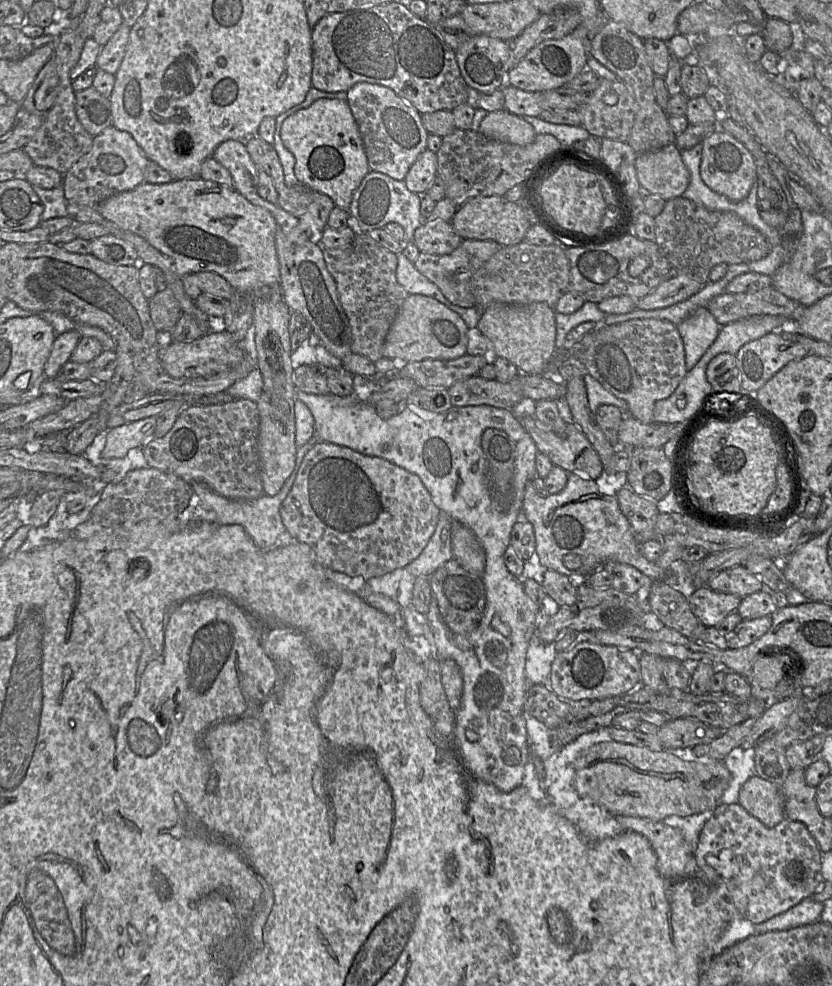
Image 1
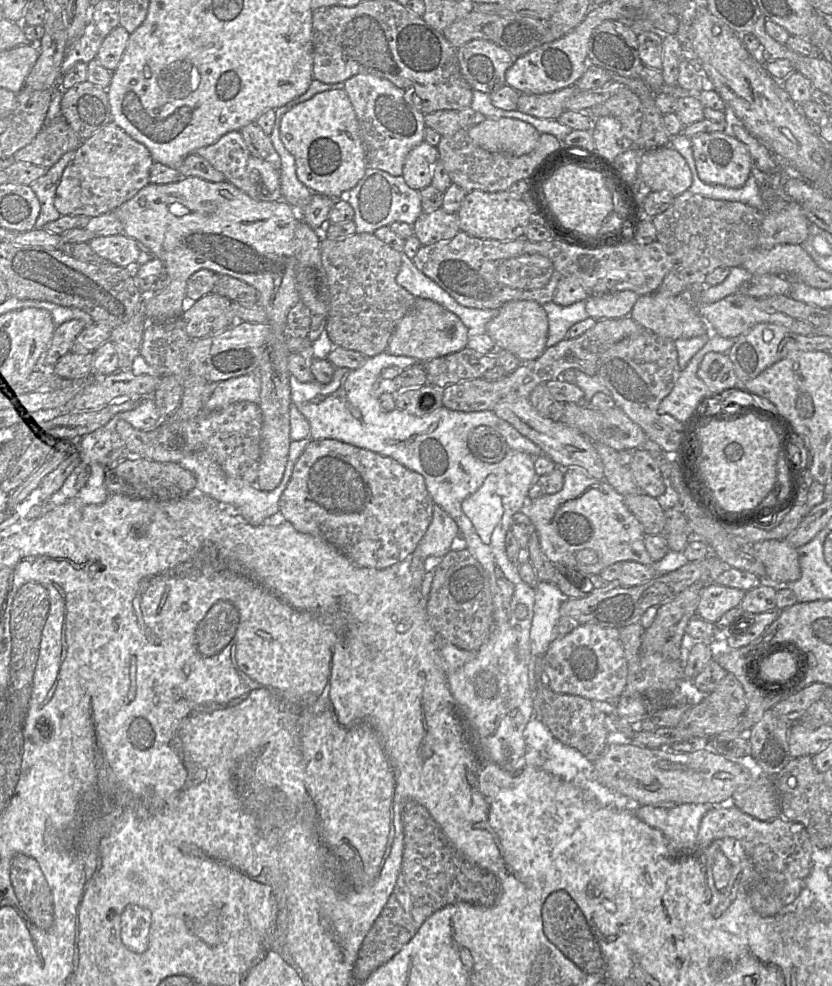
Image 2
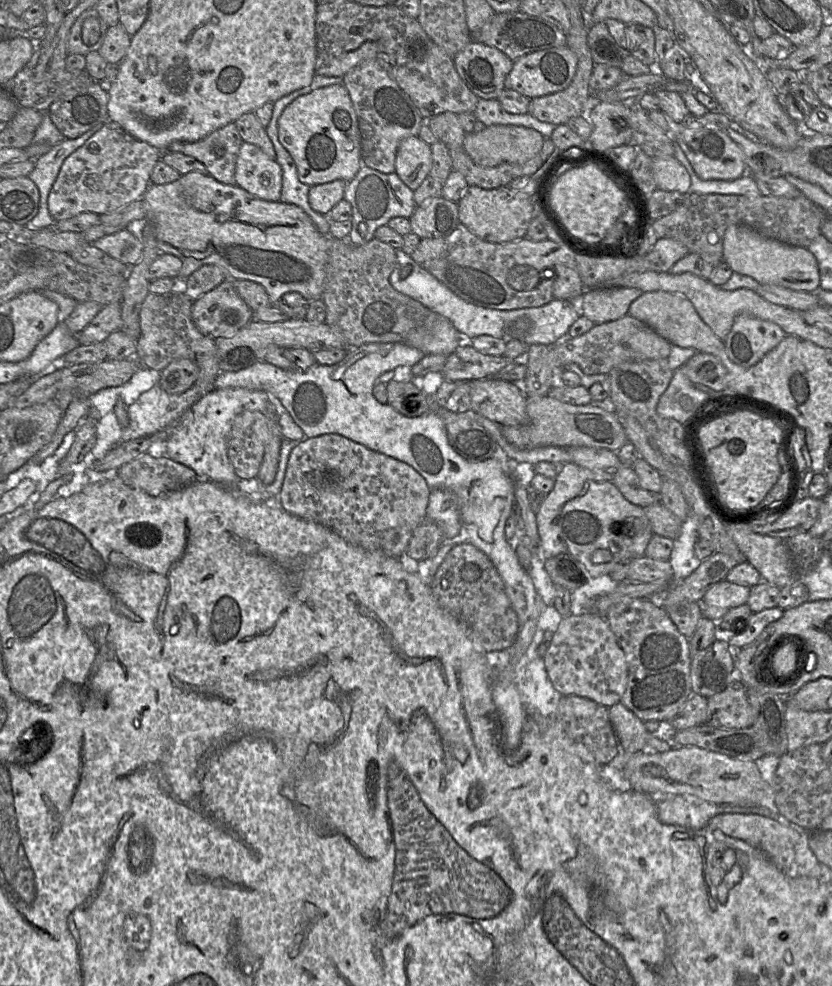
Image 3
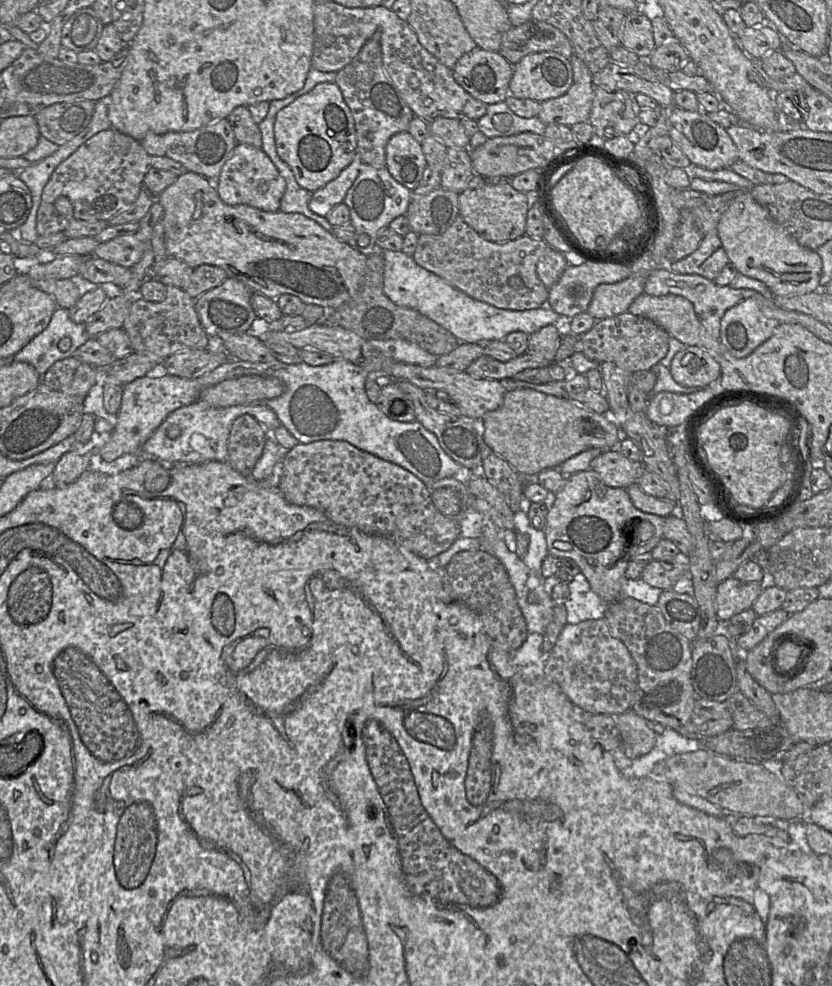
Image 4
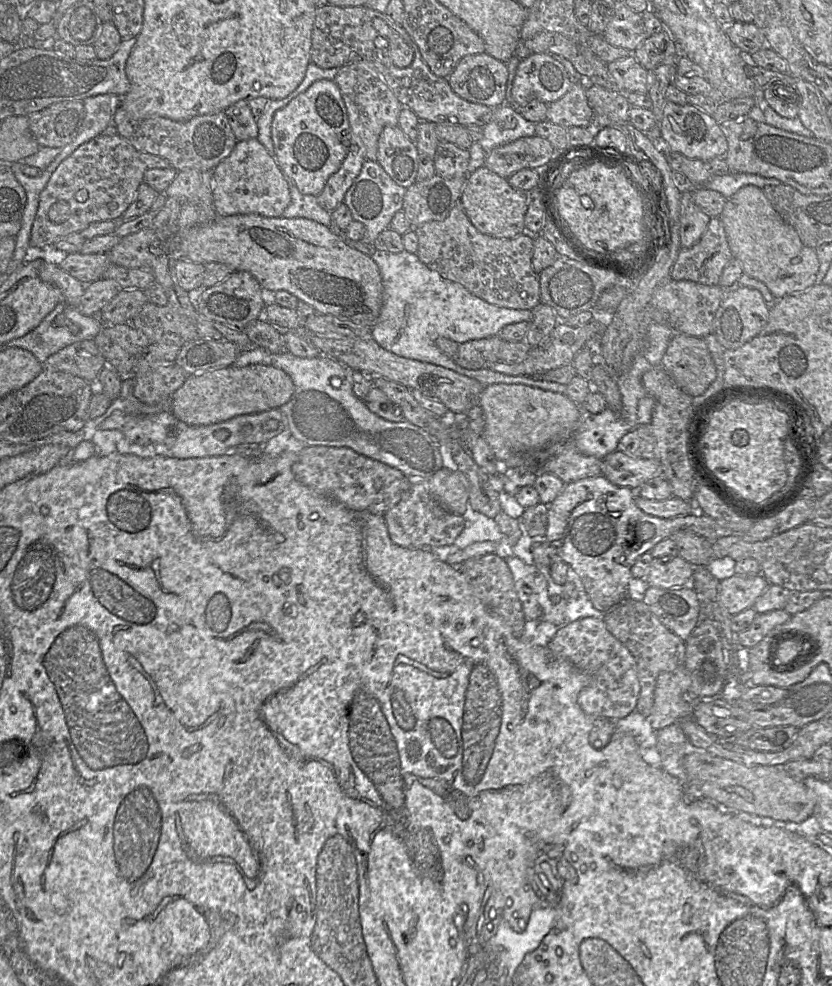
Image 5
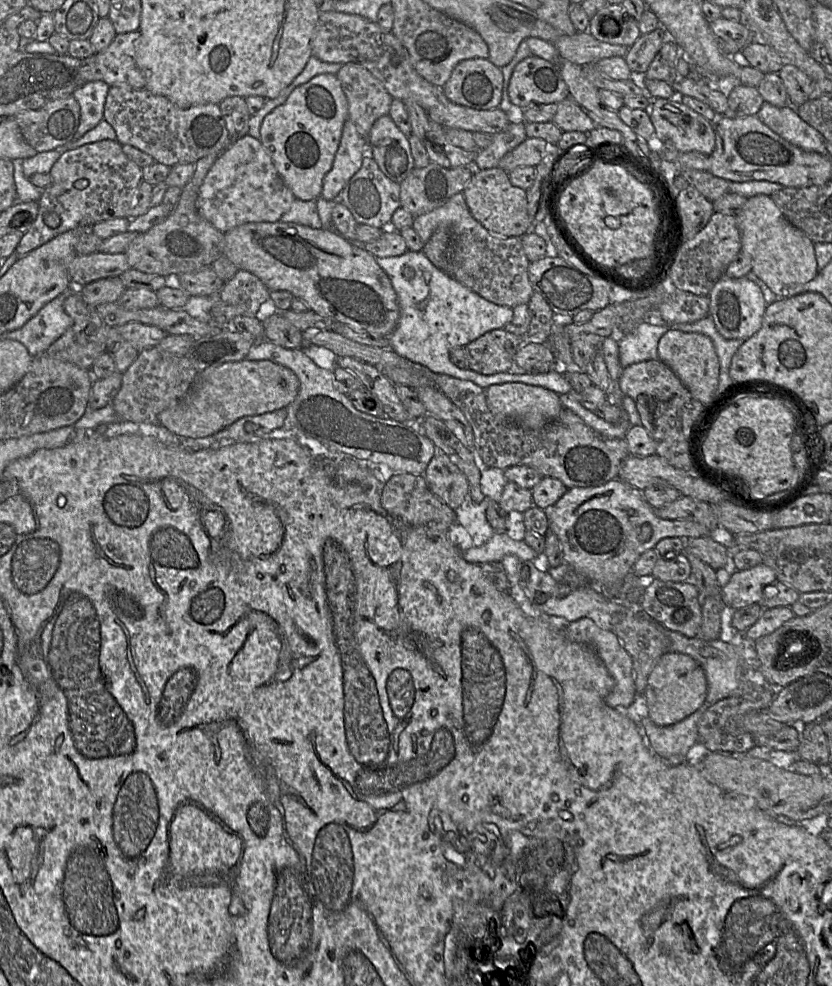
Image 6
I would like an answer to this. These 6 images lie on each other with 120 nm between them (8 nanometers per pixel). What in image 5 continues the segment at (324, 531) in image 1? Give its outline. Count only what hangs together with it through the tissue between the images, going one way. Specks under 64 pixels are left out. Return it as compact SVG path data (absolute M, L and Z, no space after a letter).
M306 446L297 454L296 460L292 464L292 472L297 481L313 491L325 495L351 510L368 511L376 515L384 515L401 499L401 494L410 489L414 482L401 471L358 454L347 447Z

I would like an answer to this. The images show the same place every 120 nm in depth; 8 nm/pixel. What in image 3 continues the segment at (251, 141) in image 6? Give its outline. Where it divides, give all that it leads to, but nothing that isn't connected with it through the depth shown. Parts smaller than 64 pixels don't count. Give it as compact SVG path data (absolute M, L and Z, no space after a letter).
M243 142L236 160L235 184L259 199L277 202L282 189L282 169L258 146Z

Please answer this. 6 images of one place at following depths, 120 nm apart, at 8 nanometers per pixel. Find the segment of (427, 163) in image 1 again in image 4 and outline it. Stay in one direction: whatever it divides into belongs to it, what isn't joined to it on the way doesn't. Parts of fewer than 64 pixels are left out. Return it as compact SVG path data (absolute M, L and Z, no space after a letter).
M408 132L393 135L385 148L386 168L391 176L409 190L414 190L422 176L427 161L421 148Z

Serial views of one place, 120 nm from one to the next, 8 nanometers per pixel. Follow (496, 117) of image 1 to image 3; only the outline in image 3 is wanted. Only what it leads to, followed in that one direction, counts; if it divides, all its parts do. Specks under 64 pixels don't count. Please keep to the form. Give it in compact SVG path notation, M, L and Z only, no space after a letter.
M494 125L478 133L466 134L463 149L475 164L482 167L495 167L502 163L525 164L540 153L544 140L542 134L532 128Z

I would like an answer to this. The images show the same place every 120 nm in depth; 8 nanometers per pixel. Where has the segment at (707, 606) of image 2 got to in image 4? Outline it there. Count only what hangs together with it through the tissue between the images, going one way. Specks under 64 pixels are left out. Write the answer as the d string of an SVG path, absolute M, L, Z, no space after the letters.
M730 576L716 587L715 607L720 622L729 619L748 608L762 592L766 582L749 582Z

